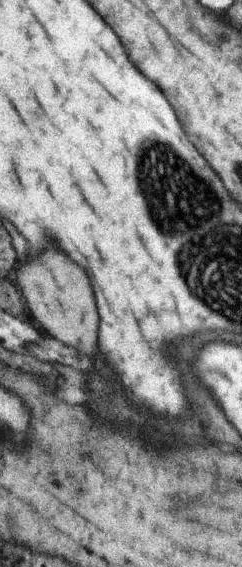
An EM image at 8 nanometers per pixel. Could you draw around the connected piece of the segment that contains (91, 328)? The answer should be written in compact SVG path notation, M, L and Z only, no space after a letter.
M50 244L40 256L30 256L18 270L18 284L28 298L37 324L66 344L80 348L80 352L96 354L100 336L100 314L96 306L94 286L88 272L76 264L56 244Z

